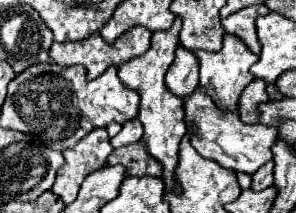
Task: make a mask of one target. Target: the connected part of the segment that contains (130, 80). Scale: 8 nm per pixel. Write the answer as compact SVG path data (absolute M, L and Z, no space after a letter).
M175 17L173 25L165 31L155 31L151 37L151 47L145 51L145 55L139 55L137 59L129 59L119 65L119 79L125 87L137 91L141 95L141 105L139 105L139 115L137 119L145 127L143 141L147 145L147 151L163 165L163 181L165 187L173 191L177 187L173 179L173 169L177 167L177 157L179 157L179 143L185 135L185 109L183 109L183 99L173 95L165 87L165 73L171 67L175 59L175 49L179 47L179 31L181 31L181 17Z

